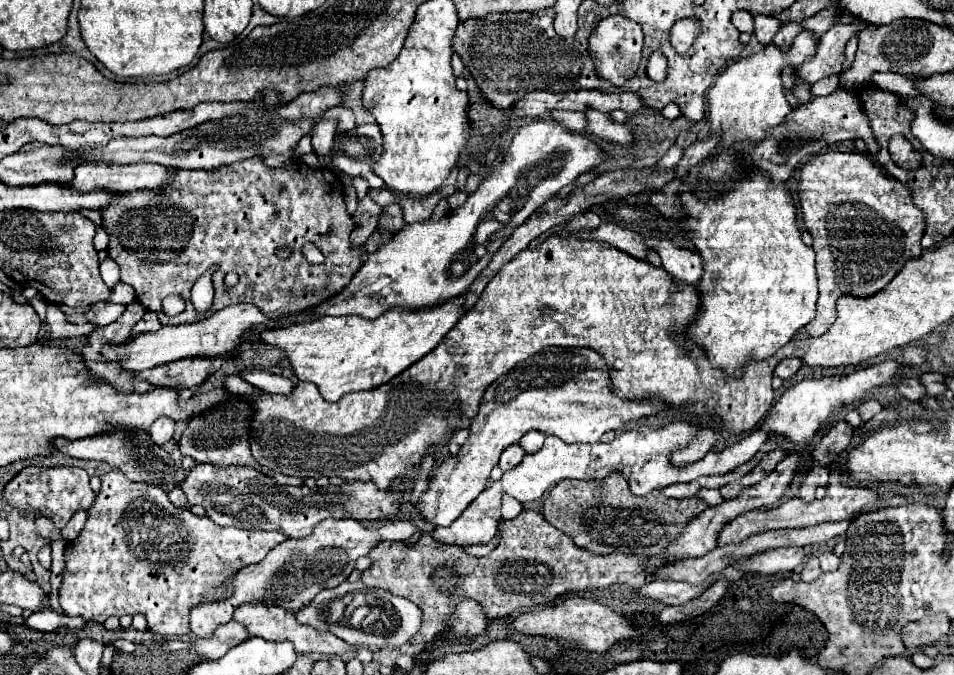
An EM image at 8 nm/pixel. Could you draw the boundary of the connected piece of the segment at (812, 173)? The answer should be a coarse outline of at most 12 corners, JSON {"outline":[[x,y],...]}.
{"outline":[[862,153],[802,167],[820,297],[882,291],[922,253],[924,215]]}

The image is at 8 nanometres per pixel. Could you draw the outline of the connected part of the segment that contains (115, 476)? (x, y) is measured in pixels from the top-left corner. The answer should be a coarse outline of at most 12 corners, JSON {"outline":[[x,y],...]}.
{"outline":[[122,471],[66,543],[70,617],[188,611],[282,531],[220,527]]}

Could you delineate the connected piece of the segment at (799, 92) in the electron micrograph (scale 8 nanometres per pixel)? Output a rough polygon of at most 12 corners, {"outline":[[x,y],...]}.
{"outline":[[796,73],[790,93],[798,99],[798,107],[810,103],[812,83],[800,79]]}

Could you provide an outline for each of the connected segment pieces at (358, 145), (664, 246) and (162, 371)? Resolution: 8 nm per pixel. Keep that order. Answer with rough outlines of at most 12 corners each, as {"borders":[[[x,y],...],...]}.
{"borders":[[[362,123],[336,135],[332,163],[364,177],[370,189],[384,181],[372,171],[382,151],[380,127]],[[646,237],[674,283],[698,285],[704,265],[696,251]],[[224,357],[180,359],[136,373],[160,389],[194,389]]]}

